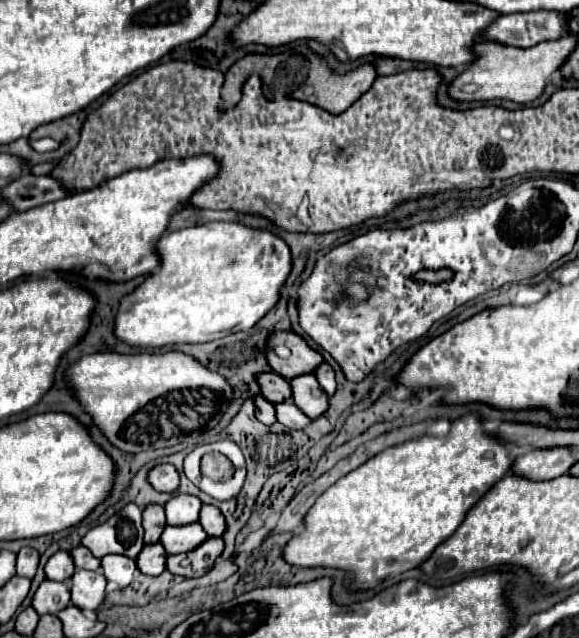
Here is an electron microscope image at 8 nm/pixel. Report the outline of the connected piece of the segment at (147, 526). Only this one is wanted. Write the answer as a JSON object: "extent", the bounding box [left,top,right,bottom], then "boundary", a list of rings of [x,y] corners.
{"extent":[144,506,166,544],"boundary":[[[146,506],[144,508],[144,542],[146,544],[154,544],[160,542],[160,536],[166,528],[166,516],[164,516],[164,508],[162,506]]]}

